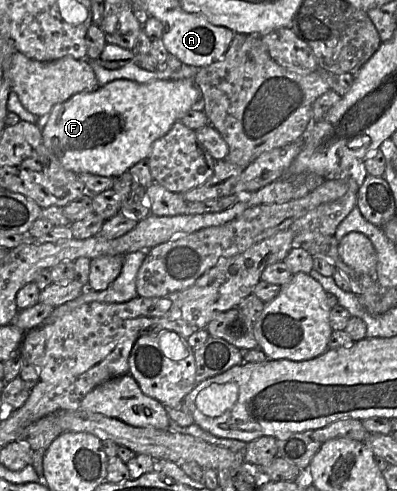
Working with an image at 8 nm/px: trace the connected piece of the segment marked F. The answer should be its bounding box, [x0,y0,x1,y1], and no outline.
[42,79,201,177]

